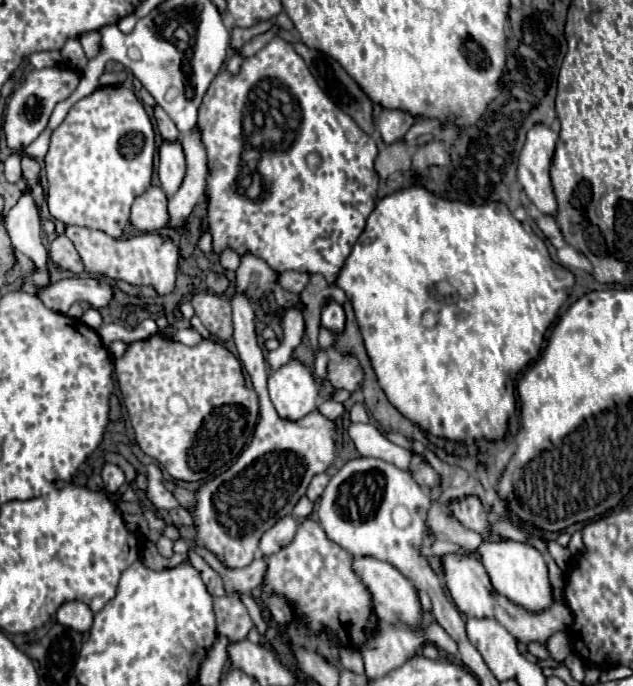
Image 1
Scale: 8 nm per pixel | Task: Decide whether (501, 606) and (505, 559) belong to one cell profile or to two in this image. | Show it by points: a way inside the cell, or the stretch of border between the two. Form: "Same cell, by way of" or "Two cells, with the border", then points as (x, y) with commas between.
Two cells, with the border (480, 560), (481, 565), (487, 571), (487, 575), (489, 575), (495, 591), (504, 595), (513, 603), (526, 607), (529, 611), (541, 611)

